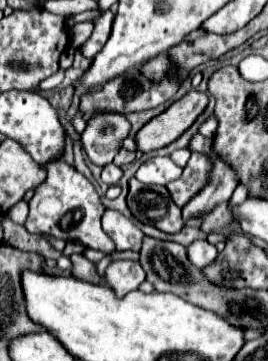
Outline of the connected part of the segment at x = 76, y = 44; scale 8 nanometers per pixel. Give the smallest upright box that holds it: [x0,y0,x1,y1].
[68,22,92,50]

